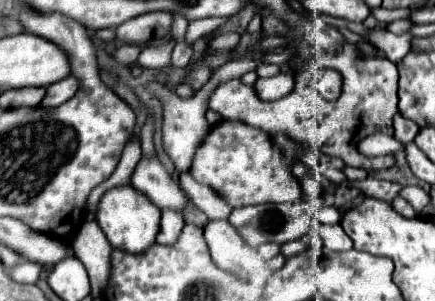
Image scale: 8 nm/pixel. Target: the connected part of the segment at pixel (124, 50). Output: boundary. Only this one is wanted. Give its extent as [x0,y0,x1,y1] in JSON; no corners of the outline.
[113,46,142,66]

